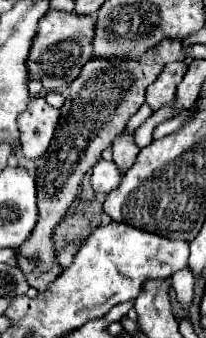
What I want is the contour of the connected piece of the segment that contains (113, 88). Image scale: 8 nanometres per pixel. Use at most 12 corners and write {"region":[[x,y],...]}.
{"region":[[163,40],[143,58],[91,58],[37,160],[39,222],[17,250],[29,286],[63,272],[53,230],[87,170],[145,102]]}

